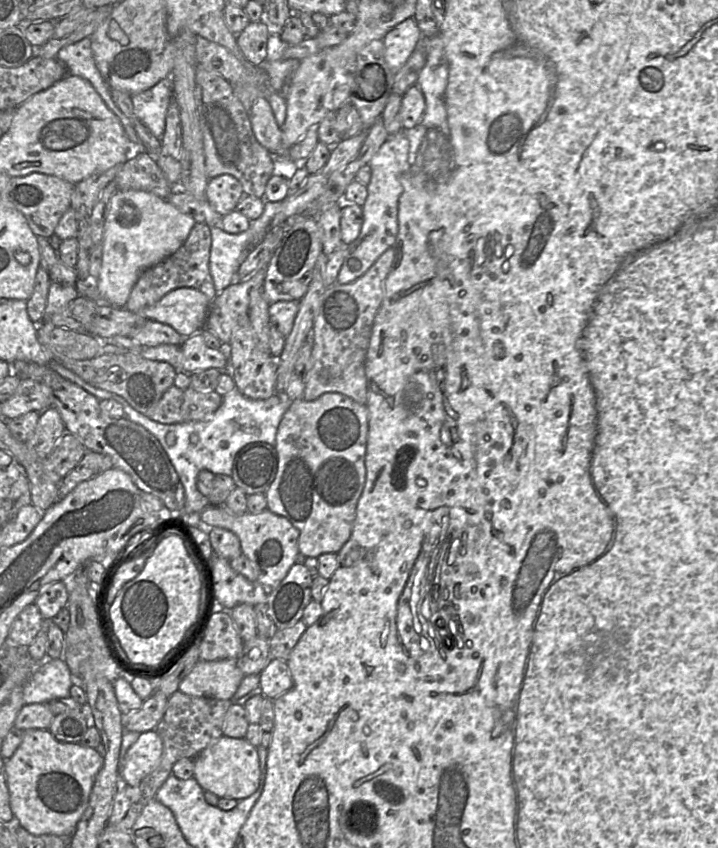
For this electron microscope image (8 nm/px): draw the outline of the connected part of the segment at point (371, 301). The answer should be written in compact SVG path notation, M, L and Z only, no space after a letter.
M390 247L355 281L348 284L334 283L325 288L312 328L312 367L307 374L302 396L304 400L312 401L324 393L337 392L366 405L366 355L373 321L384 295L384 282L394 259L395 249Z

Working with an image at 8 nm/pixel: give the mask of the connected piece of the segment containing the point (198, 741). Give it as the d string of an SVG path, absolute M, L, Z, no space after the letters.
M177 690L169 698L165 713L155 728L163 742L158 766L139 784L145 804L155 798L159 788L172 774L173 765L181 758L194 759L203 749L223 735L225 715L232 700L195 697Z

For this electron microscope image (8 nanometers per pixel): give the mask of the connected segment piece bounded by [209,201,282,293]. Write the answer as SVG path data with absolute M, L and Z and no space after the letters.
M265 201L262 215L255 220L250 220L249 229L238 234L227 233L220 226L213 226L210 228L211 249L209 257L209 271L217 293L222 292L236 280L237 270L240 264L244 261L248 254L262 242L270 229L274 216L281 210L281 205L282 201Z

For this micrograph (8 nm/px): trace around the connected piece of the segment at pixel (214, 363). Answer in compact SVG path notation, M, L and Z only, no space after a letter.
M201 333L184 337L180 345L180 370L187 374L216 368L226 370L229 365L228 354L225 349L211 349L206 346Z

